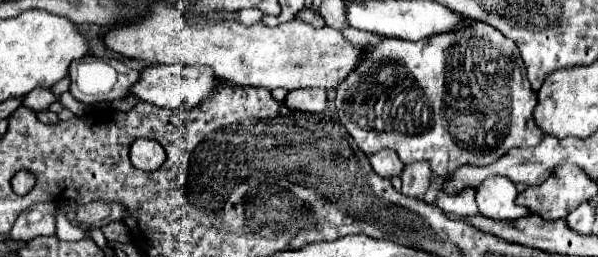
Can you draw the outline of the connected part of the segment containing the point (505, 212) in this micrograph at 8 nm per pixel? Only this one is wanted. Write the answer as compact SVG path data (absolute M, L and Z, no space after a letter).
M487 177L476 190L479 215L497 221L515 221L529 217L529 209L515 203L517 189L507 177Z

